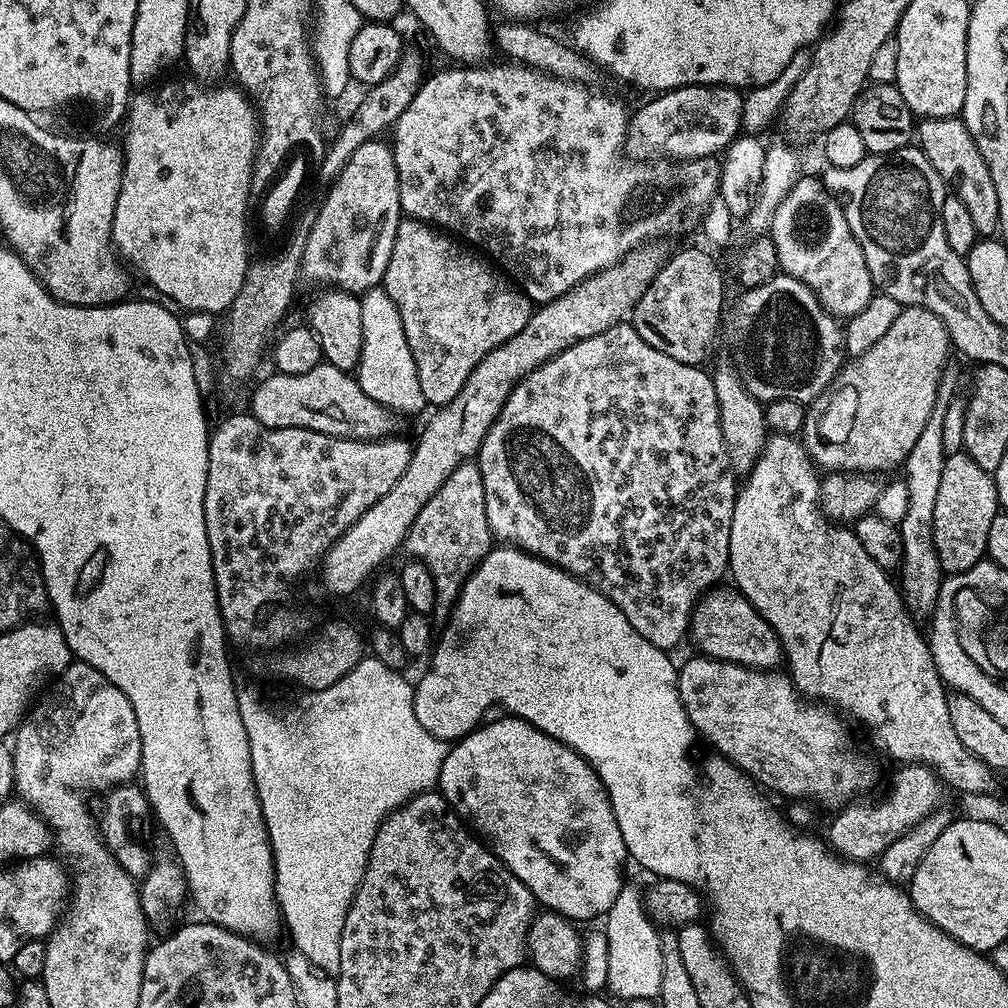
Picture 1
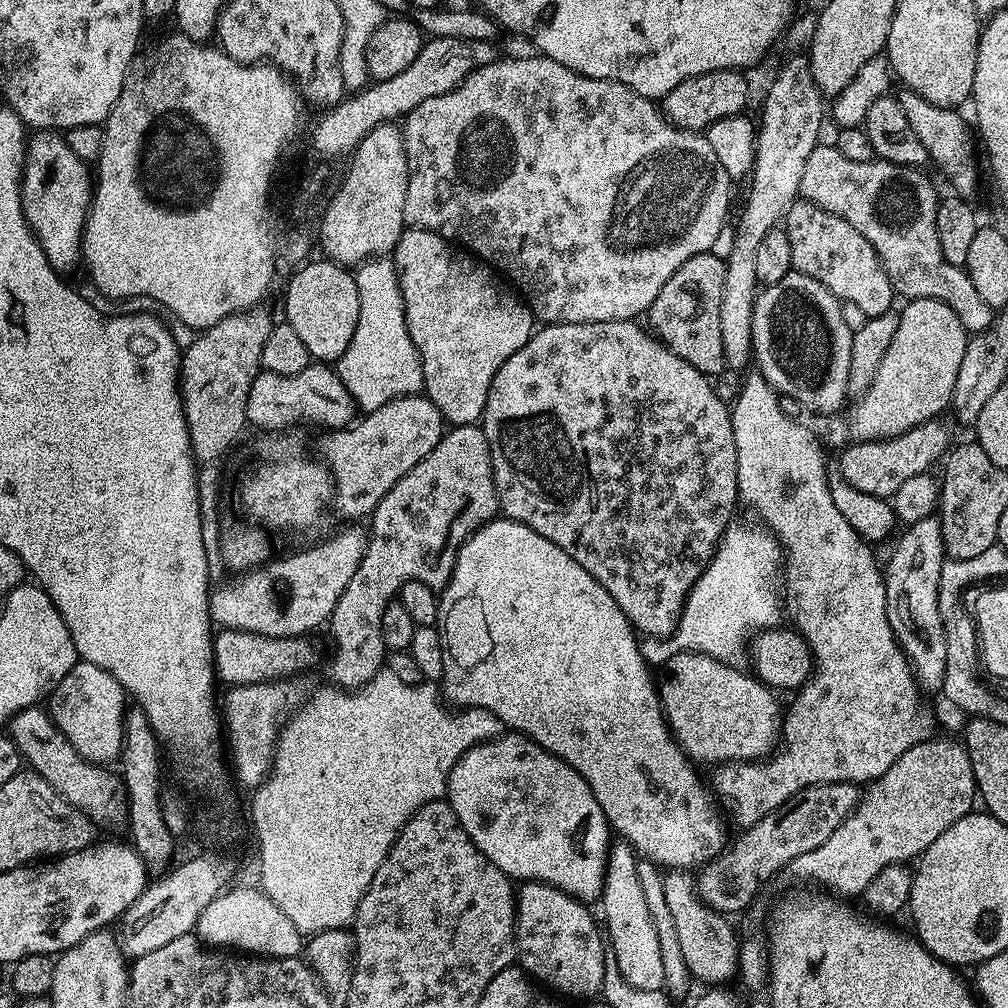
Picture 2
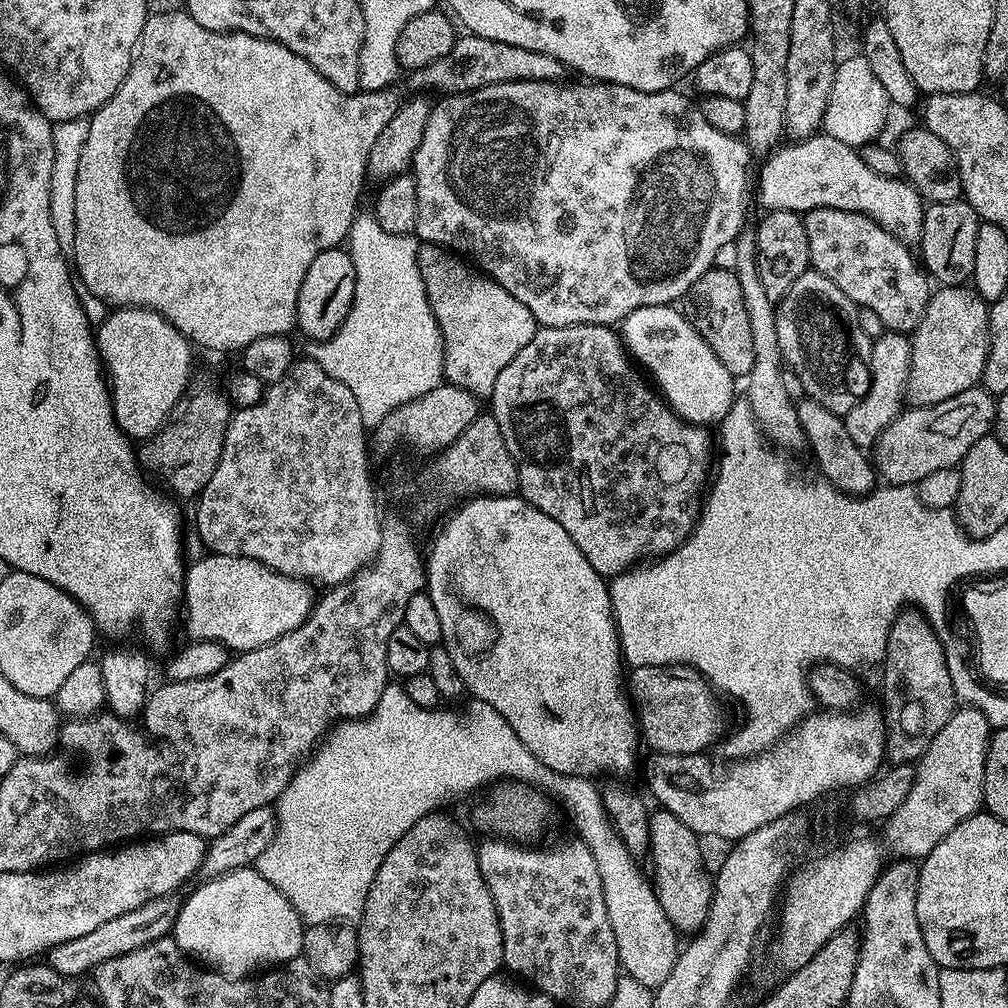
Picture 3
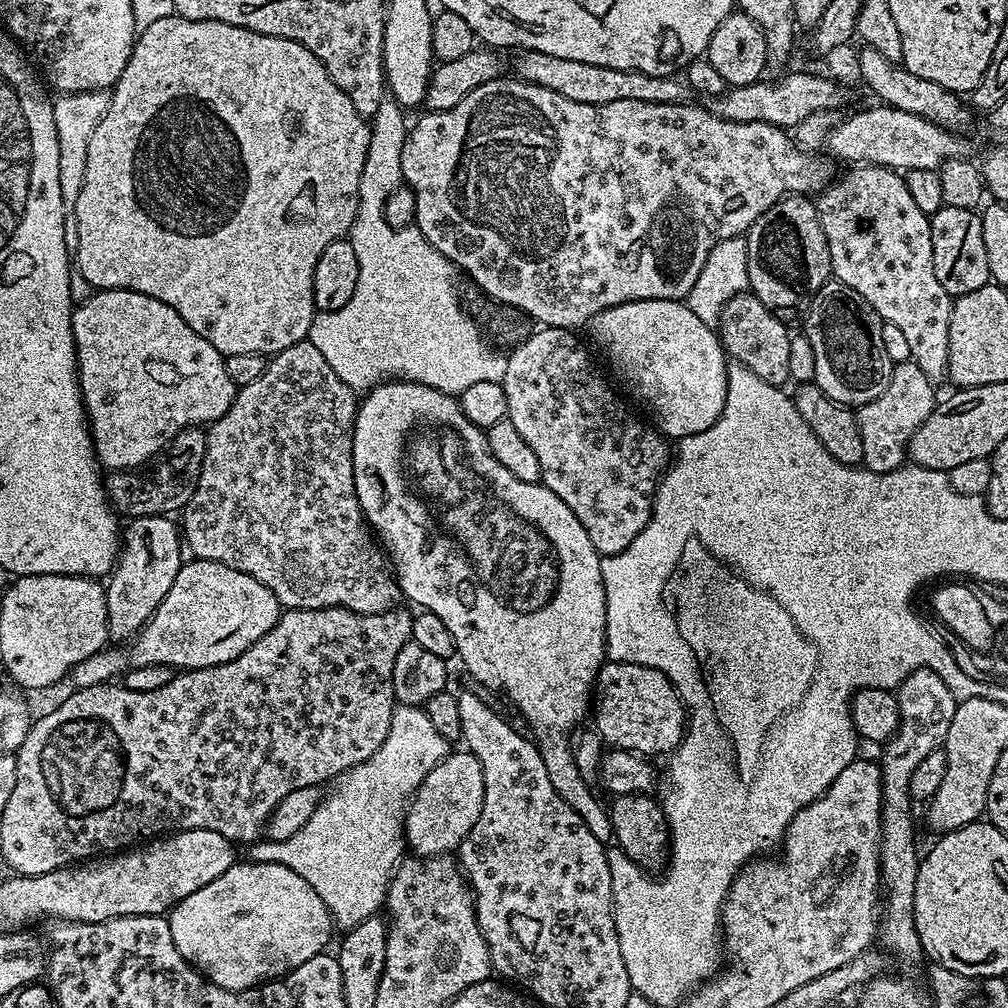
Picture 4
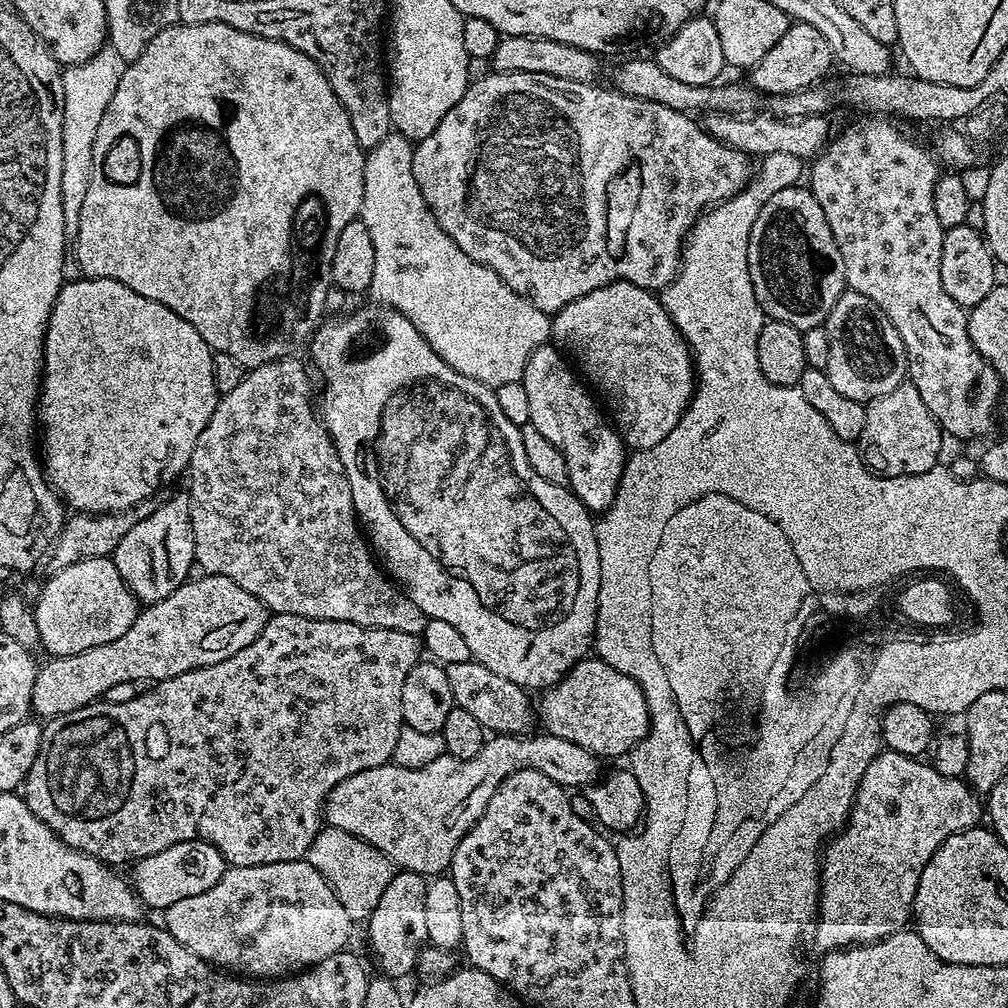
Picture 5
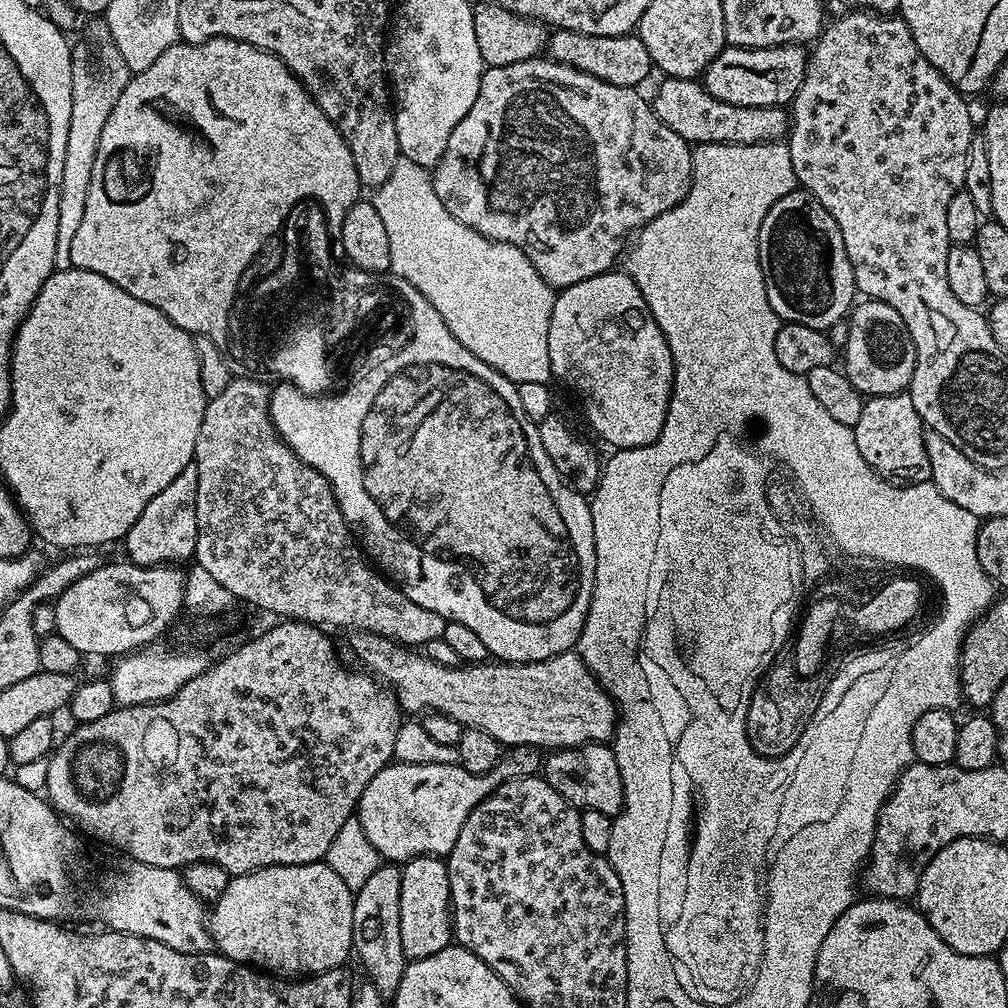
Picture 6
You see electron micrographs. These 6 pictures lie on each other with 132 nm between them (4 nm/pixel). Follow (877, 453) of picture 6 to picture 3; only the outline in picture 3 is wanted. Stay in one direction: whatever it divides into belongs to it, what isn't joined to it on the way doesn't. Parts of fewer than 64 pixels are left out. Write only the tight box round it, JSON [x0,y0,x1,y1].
[844,331,912,449]

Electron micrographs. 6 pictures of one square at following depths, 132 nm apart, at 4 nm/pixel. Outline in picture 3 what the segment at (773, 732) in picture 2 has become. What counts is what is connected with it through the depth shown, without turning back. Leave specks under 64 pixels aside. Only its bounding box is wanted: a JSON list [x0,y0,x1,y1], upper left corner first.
[626,664,723,753]

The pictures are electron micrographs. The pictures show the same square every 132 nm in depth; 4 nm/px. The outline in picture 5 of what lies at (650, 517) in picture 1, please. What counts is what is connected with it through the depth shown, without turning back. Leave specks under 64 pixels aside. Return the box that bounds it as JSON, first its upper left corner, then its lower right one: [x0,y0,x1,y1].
[522,343,626,513]

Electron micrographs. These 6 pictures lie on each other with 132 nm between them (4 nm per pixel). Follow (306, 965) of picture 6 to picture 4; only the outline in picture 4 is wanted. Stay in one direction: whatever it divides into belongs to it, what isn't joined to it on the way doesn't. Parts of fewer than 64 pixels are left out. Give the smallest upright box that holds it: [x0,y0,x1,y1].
[168,862,334,992]

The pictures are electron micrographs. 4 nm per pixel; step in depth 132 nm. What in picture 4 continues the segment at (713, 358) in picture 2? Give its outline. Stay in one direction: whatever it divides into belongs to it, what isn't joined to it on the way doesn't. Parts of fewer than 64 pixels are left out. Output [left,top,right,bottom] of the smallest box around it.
[718,290,791,386]

